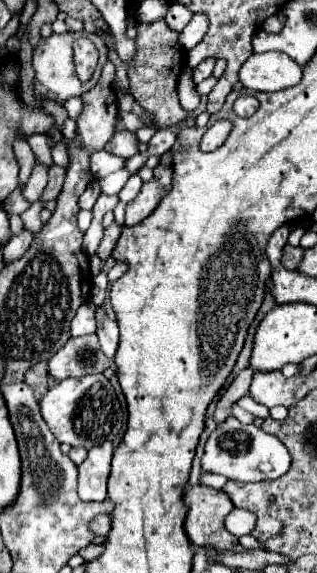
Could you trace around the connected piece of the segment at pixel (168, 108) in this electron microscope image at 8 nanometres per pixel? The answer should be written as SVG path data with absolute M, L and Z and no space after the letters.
M165 20L159 22L137 22L137 52L135 60L127 66L127 76L129 76L129 90L133 98L149 112L155 114L157 128L165 126L175 126L181 124L183 120L189 118L189 112L185 112L179 104L179 94L177 94L177 80L181 70L185 68L185 50L179 44L179 32L171 30Z

